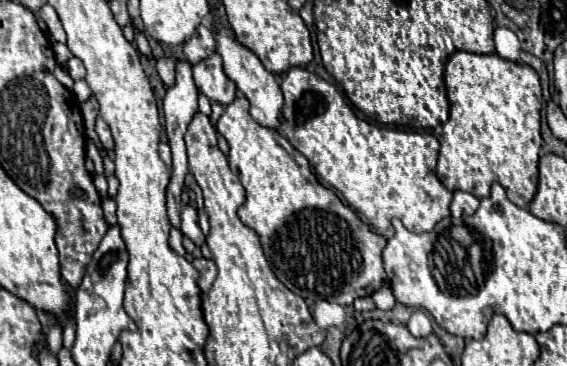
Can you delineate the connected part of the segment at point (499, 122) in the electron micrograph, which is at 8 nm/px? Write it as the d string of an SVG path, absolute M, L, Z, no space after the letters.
M455 51L447 65L445 65L445 87L447 99L451 105L449 121L443 125L443 135L439 139L439 163L437 163L437 177L449 191L467 191L475 197L483 199L489 195L491 183L499 181L507 197L517 207L527 207L537 191L537 163L539 163L539 149L541 149L541 133L539 133L539 119L541 119L541 97L539 97L539 75L533 67L525 63L507 61L499 55L477 55L467 51Z

